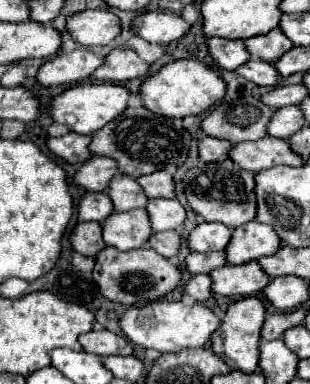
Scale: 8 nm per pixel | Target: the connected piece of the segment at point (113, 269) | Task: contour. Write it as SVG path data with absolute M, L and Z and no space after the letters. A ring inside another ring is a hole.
M105 247L97 259L93 269L93 279L101 289L101 295L109 301L127 305L127 307L139 307L157 301L159 297L165 297L181 283L181 269L173 265L163 255L155 253L151 247L141 247L135 251L119 251L115 247Z

